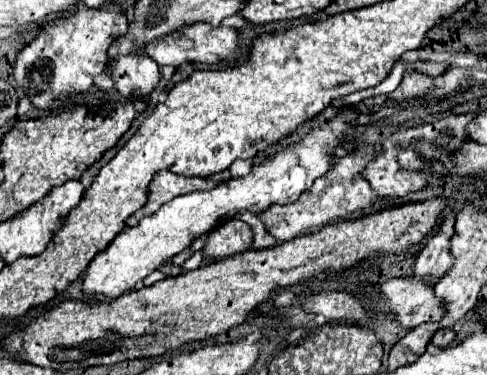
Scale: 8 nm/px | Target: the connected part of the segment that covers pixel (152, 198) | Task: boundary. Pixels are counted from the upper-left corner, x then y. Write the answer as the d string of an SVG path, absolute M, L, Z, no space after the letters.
M160 171L154 175L154 179L150 183L150 195L148 195L146 205L140 211L136 211L126 221L126 225L128 227L138 225L138 221L142 217L156 213L164 203L172 201L174 197L180 197L180 195L186 195L192 191L208 191L212 187L216 187L216 181L206 179L206 177L184 177L184 175L176 175L170 171Z

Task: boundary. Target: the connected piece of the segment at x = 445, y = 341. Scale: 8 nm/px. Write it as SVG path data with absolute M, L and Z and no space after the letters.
M438 329L432 337L432 345L438 349L444 349L450 345L450 341L454 339L454 331L452 329Z

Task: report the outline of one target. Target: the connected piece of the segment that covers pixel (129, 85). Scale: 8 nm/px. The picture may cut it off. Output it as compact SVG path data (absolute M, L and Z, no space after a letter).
M126 55L116 63L116 89L128 99L146 99L160 83L160 69L148 55Z

